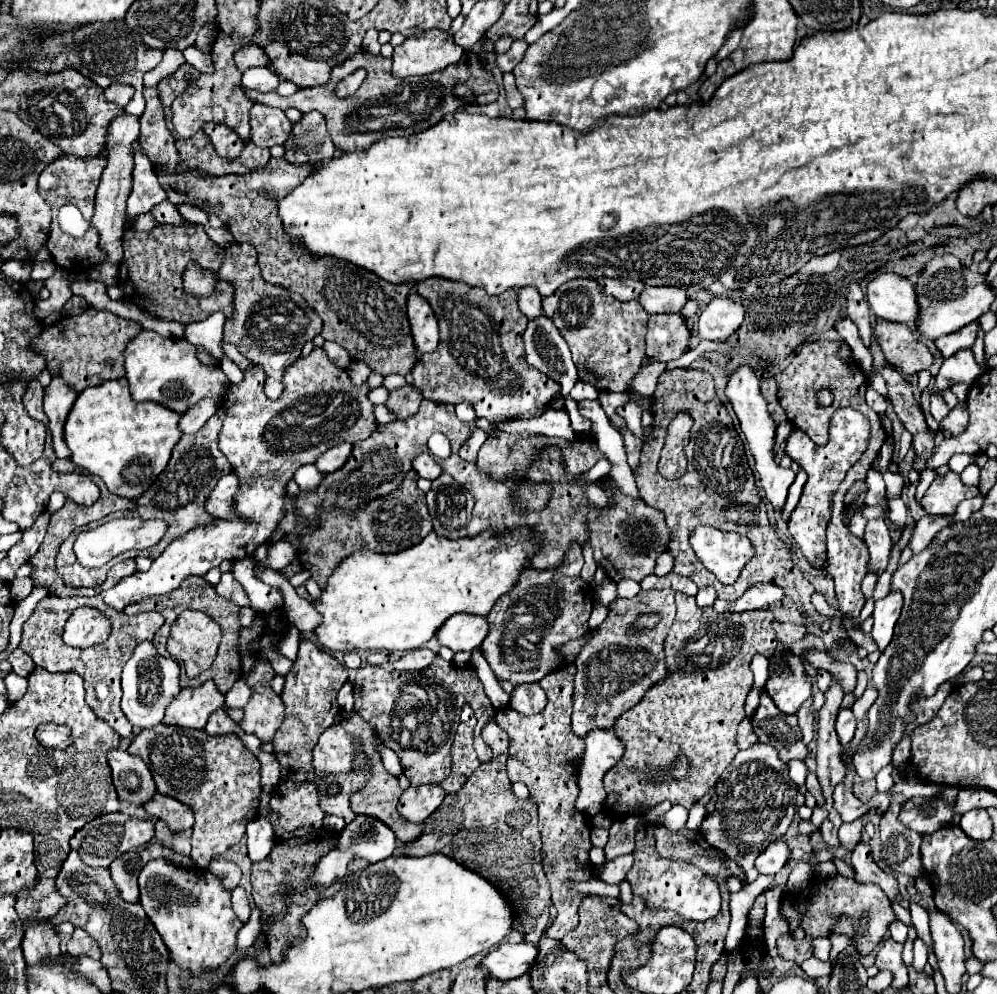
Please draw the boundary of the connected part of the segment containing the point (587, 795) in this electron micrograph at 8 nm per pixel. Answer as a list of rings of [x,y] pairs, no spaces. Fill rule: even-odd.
[[[595,728],[585,736],[585,752],[577,760],[577,810],[583,814],[599,814],[605,802],[603,774],[623,756],[623,742],[607,728]]]

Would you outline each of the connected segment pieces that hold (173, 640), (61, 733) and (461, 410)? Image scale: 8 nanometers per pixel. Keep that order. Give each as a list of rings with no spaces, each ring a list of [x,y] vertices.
[[[187,610],[171,628],[167,652],[177,662],[183,662],[189,678],[197,678],[201,672],[211,668],[221,635],[218,624],[205,612]]]
[[[41,724],[37,728],[37,740],[47,748],[67,748],[69,728],[59,724]]]
[[[465,402],[457,404],[457,406],[455,406],[455,412],[457,412],[459,420],[463,420],[463,422],[473,422],[473,420],[477,418],[475,412],[473,412],[473,408],[471,408],[471,404],[465,404]]]

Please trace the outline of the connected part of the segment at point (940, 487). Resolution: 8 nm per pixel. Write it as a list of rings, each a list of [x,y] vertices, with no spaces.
[[[949,472],[947,476],[937,476],[921,498],[921,506],[927,514],[933,516],[953,516],[961,500],[973,498],[979,490],[965,486],[959,474]]]

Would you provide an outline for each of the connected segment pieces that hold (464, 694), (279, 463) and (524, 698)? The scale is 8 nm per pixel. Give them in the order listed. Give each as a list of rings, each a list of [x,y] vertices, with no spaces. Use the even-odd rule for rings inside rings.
[[[441,656],[433,660],[433,664],[425,670],[383,670],[379,666],[365,664],[357,670],[353,682],[355,694],[355,710],[367,720],[381,742],[389,746],[403,766],[403,774],[409,778],[411,786],[441,782],[451,770],[451,744],[455,736],[455,728],[459,726],[459,712],[463,704],[471,704],[477,726],[475,726],[475,752],[481,762],[491,762],[491,748],[481,740],[481,728],[485,722],[495,716],[493,704],[487,700],[483,692],[483,684],[475,676],[475,670],[465,666],[459,668],[451,662],[445,662]],[[409,730],[411,742],[399,742],[399,732]]]
[[[315,348],[309,356],[297,358],[283,374],[283,394],[277,400],[265,396],[265,372],[261,366],[251,366],[243,372],[245,380],[233,384],[223,398],[227,406],[227,418],[219,434],[219,448],[231,462],[239,476],[239,494],[235,510],[249,522],[221,520],[213,526],[195,528],[175,540],[165,552],[151,564],[147,572],[135,572],[119,580],[113,588],[101,594],[103,602],[115,610],[125,610],[129,604],[145,600],[149,596],[161,596],[179,588],[185,576],[203,576],[207,570],[217,568],[221,560],[249,558],[255,546],[265,544],[277,522],[283,518],[283,498],[287,480],[293,478],[295,468],[313,464],[327,448],[349,442],[355,444],[371,436],[377,428],[373,416],[373,404],[367,400],[369,388],[353,386],[345,370],[337,368],[323,348]]]
[[[517,684],[509,700],[509,706],[521,714],[537,714],[545,704],[547,696],[539,684]]]

